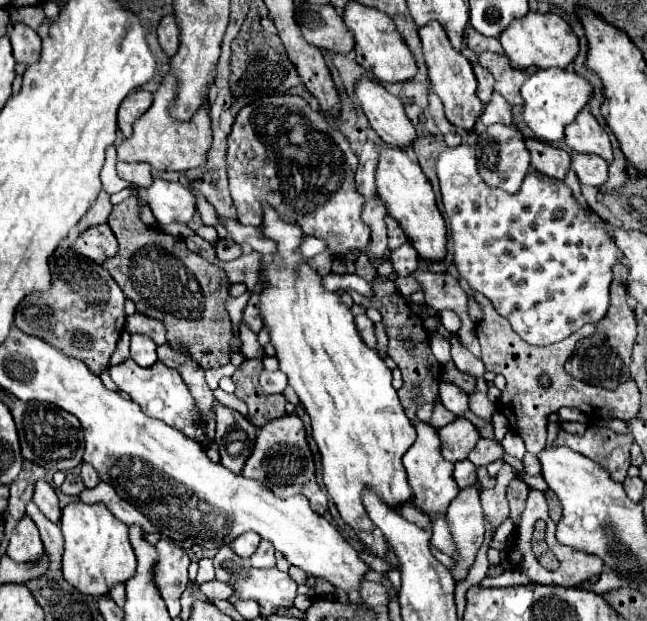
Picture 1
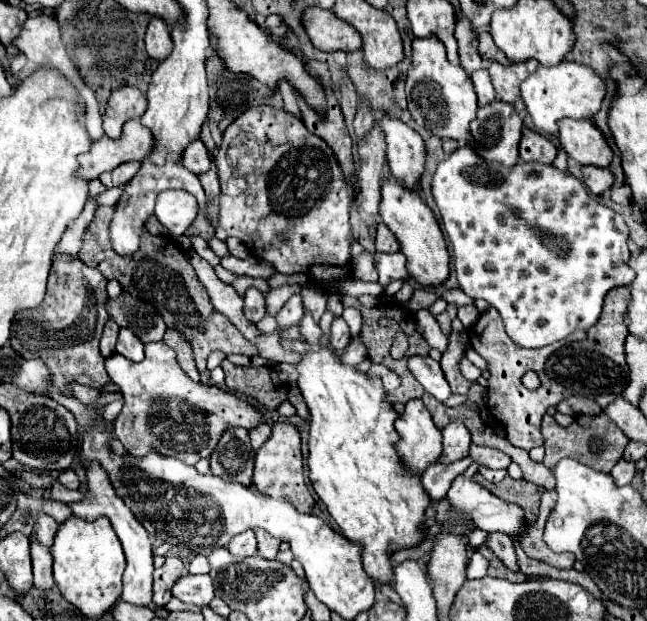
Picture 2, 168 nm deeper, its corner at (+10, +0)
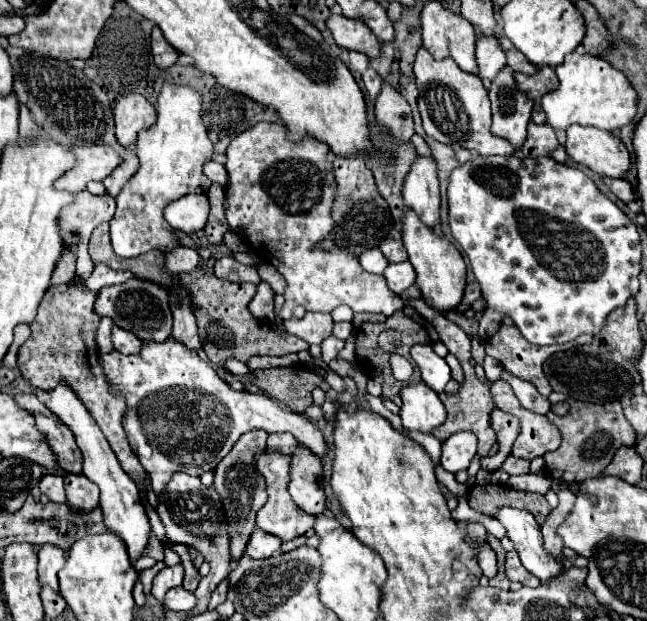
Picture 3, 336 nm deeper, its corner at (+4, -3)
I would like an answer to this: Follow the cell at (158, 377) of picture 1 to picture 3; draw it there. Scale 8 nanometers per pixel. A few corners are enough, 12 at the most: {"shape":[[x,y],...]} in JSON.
{"shape":[[173,336],[99,356],[157,496],[175,472],[215,470],[251,428],[309,418],[231,390]]}

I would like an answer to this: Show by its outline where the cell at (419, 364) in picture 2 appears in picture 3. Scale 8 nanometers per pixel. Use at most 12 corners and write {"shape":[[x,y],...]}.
{"shape":[[431,344],[411,346],[421,378],[435,392],[451,380],[449,366]]}

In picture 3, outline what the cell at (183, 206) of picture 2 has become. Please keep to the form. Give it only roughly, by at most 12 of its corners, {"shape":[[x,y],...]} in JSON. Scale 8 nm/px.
{"shape":[[187,194],[165,208],[165,220],[195,234],[209,216],[207,194]]}

